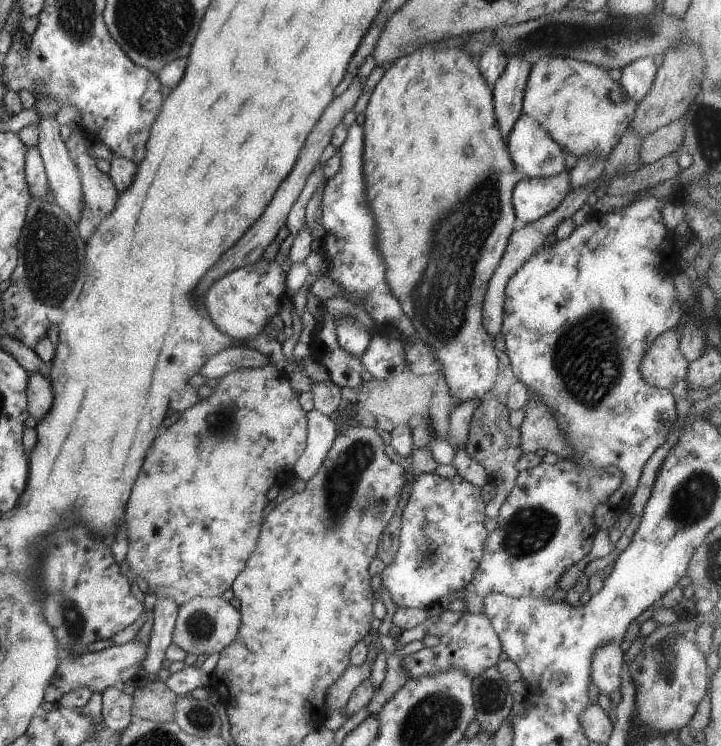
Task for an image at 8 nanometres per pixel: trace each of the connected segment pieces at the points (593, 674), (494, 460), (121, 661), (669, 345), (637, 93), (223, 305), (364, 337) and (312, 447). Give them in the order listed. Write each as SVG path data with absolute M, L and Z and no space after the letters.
M607 642L593 652L595 654L591 656L591 672L589 672L591 682L598 692L609 695L613 690L618 690L621 684L619 674L621 674L622 651L619 644Z
M480 400L471 417L467 439L463 445L463 450L484 468L487 481L495 486L495 495L484 504L484 518L487 519L495 519L500 506L506 503L518 474L515 462L523 454L519 446L519 430L511 428L508 421L509 413L510 410L497 400Z
M132 639L125 644L111 645L99 651L69 654L59 660L50 684L62 694L71 692L78 687L83 687L84 690L91 691L91 693L95 691L101 693L109 686L121 687L123 682L135 677L146 652L147 644L145 642L137 642L137 640Z
M669 328L645 348L638 368L649 386L670 390L683 380L688 362L679 350L679 336L677 328Z
M651 56L637 58L620 69L621 76L618 83L623 88L623 92L633 102L638 103L649 92L656 70Z
M261 261L239 267L209 288L209 292L205 294L205 308L213 324L223 334L231 336L237 342L243 342L262 332L265 322L274 314L278 314L282 305L286 303L285 280L285 274L274 261L271 263Z
M340 316L335 319L335 324L334 333L339 346L350 355L360 359L369 344L370 332L349 316Z
M309 410L306 420L306 445L303 454L293 465L293 477L295 479L309 480L323 464L323 458L328 454L335 434L337 434L338 421L315 410Z

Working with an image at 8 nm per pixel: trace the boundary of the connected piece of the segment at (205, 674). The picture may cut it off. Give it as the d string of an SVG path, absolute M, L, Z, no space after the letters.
M219 653L210 654L201 662L201 666L184 665L181 670L170 673L164 683L177 698L188 695L197 687L207 688L211 685L209 678L218 658Z

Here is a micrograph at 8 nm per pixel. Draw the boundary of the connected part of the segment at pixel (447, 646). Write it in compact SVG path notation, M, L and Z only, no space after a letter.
M461 612L460 617L449 630L439 637L439 644L432 648L424 647L419 651L401 658L401 668L405 670L405 678L419 678L423 674L435 674L439 670L457 668L467 678L475 678L483 669L496 664L501 654L501 642L495 634L489 618L483 613Z

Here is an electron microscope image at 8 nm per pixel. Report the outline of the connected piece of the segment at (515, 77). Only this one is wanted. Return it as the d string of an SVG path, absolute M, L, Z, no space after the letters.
M521 56L506 58L505 70L493 84L493 114L497 130L507 144L509 132L522 113L522 97L530 64Z

